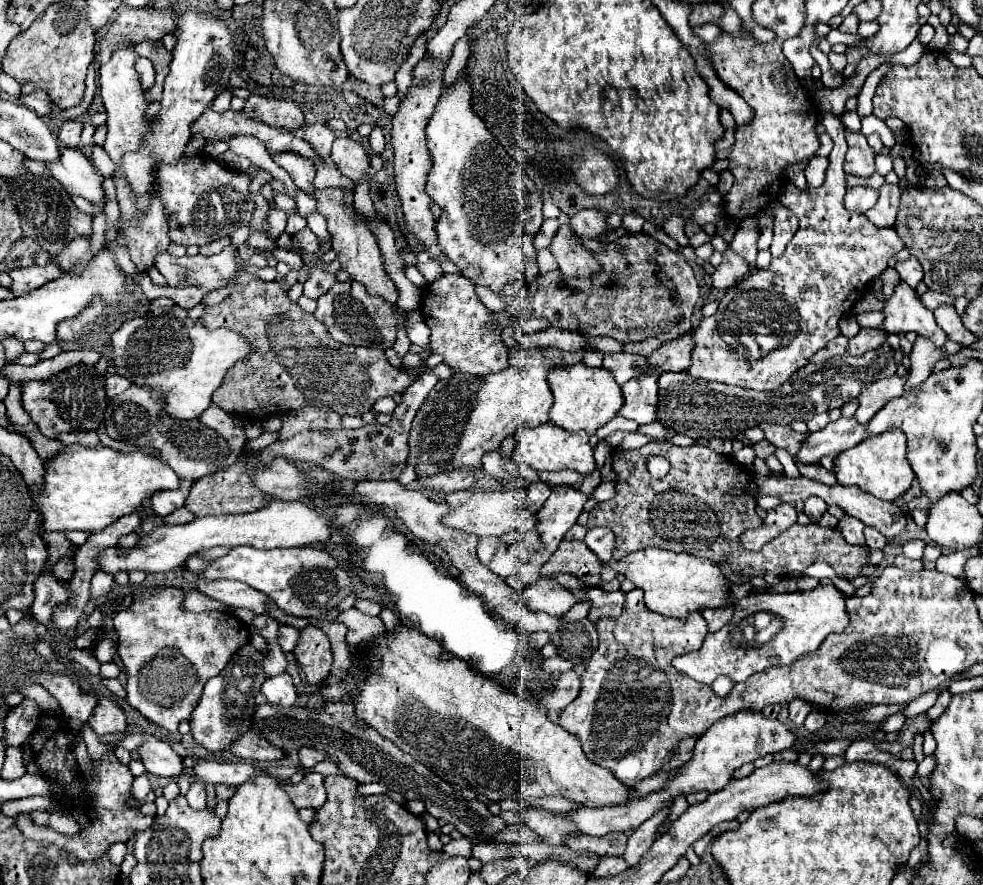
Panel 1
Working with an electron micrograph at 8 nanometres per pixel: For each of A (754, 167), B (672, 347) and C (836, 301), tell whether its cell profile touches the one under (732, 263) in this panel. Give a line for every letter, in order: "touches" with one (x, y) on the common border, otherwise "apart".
A: apart
B: apart
C: touches (737, 282)

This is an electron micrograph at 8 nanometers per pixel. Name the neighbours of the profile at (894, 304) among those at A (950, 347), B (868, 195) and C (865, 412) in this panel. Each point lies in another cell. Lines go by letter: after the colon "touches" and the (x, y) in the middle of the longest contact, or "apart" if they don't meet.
A: touches (933, 341)
B: apart
C: apart

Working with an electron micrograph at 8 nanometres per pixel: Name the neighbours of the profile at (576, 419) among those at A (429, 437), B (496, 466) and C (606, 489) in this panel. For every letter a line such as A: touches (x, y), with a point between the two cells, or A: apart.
A: touches (551, 390)
B: apart
C: apart

